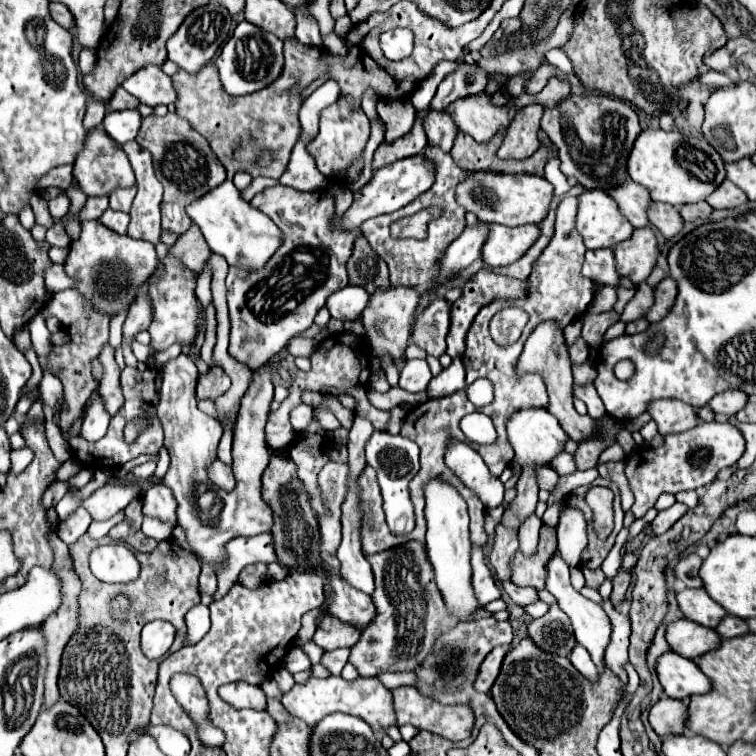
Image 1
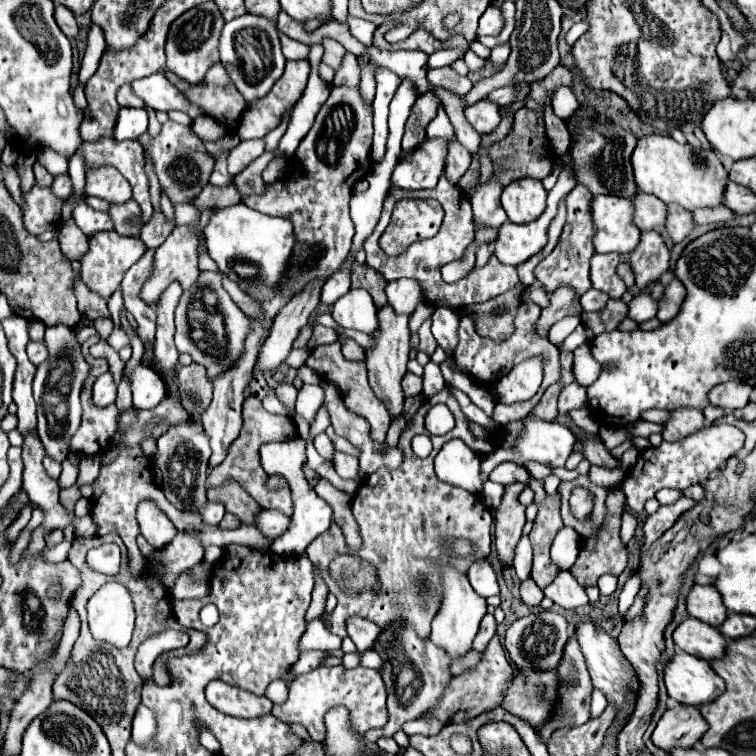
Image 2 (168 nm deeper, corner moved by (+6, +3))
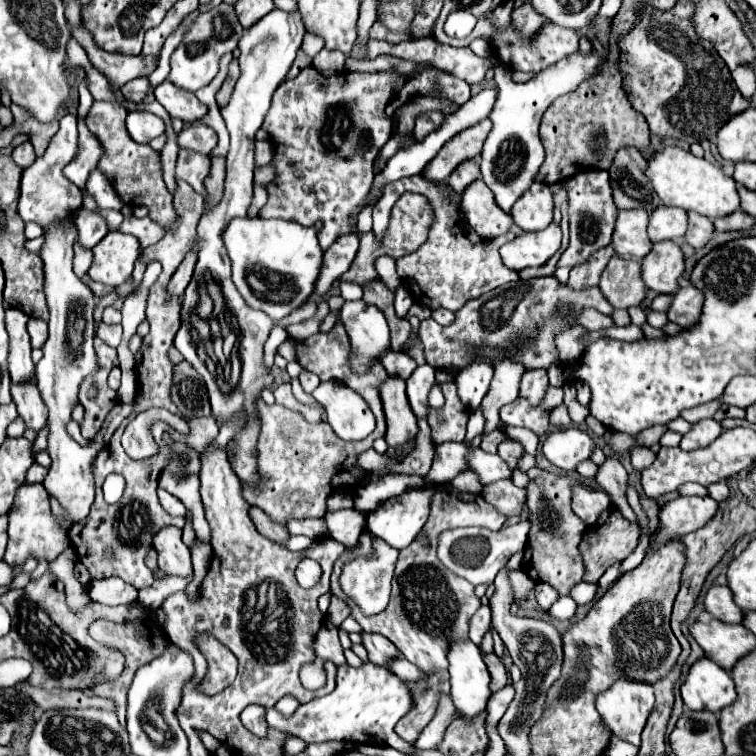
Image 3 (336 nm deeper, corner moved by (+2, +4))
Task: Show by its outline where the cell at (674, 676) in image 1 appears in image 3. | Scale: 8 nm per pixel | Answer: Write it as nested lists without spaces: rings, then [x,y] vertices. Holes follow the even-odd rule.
[[[702,657],[698,659],[690,671],[688,671],[688,677],[684,679],[682,687],[680,687],[680,693],[682,693],[682,699],[684,703],[694,709],[694,711],[712,711],[712,713],[718,713],[720,709],[724,709],[726,705],[730,705],[734,699],[736,699],[736,689],[734,689],[734,681],[730,677],[728,671],[724,671],[722,667],[714,665],[710,659]]]

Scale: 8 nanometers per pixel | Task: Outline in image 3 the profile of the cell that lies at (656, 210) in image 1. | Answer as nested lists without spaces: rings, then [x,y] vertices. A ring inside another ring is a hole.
[[[694,211],[688,213],[688,231],[686,231],[686,243],[690,243],[694,249],[700,249],[706,241],[710,241],[714,233],[714,225],[708,217],[698,215]]]

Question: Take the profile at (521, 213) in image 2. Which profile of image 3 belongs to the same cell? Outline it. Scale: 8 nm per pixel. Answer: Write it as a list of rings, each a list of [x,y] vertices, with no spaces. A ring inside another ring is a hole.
[[[532,183],[532,187],[514,203],[510,215],[524,231],[538,231],[552,223],[554,201],[546,183]]]

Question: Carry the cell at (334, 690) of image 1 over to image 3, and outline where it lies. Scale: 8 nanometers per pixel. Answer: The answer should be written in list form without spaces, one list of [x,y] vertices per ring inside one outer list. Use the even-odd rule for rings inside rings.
[[[366,663],[362,667],[340,665],[336,675],[336,689],[324,697],[312,699],[300,705],[290,719],[278,713],[274,707],[266,711],[266,721],[270,727],[288,731],[306,743],[326,743],[326,741],[352,741],[352,743],[378,743],[400,749],[404,741],[394,733],[396,721],[408,713],[412,705],[410,691],[404,681],[392,675],[386,667]]]

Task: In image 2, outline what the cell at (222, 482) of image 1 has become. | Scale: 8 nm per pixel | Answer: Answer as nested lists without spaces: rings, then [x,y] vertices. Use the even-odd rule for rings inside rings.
[[[226,484],[218,488],[218,492],[214,492],[214,500],[216,498],[222,500],[222,504],[226,506],[226,512],[238,516],[242,524],[256,526],[256,516],[262,508],[254,502],[252,496],[248,496],[248,492],[242,492],[238,484]]]

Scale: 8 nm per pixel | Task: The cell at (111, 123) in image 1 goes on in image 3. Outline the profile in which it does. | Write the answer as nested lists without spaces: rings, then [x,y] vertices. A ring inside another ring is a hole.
[[[130,111],[126,117],[126,129],[136,143],[148,143],[164,133],[164,121],[148,111]]]

